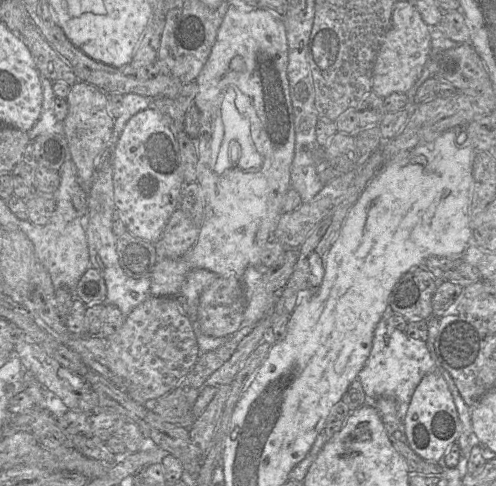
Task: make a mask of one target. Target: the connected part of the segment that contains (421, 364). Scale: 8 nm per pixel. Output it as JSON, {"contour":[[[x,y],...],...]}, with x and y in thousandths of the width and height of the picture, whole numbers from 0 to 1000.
{"contour":[[[782,630],[758,669],[746,728],[720,778],[742,819],[778,815],[796,821],[804,831],[804,858],[815,864],[839,796],[857,772],[881,763],[885,753],[859,704],[835,700],[794,673],[792,644]]]}

